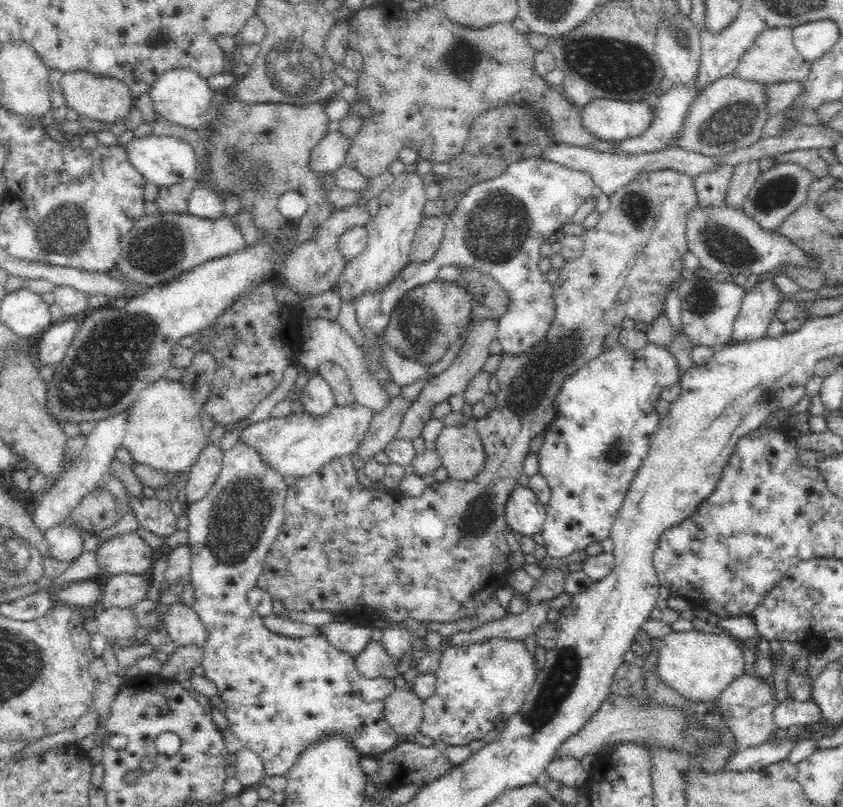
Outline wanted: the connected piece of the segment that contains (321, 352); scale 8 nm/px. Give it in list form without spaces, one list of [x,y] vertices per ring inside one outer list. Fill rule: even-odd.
[[[312,318],[312,322],[308,320],[307,323],[312,327],[312,338],[310,342],[303,343],[302,350],[300,350],[300,354],[296,358],[298,365],[304,366],[306,370],[311,371],[318,369],[319,365],[326,361],[338,364],[347,375],[355,396],[355,402],[366,407],[366,409],[370,409],[370,413],[373,415],[383,411],[389,405],[392,397],[370,372],[364,352],[346,334],[346,330],[338,322],[333,324],[331,320],[326,320],[326,318],[316,318],[316,320]]]

